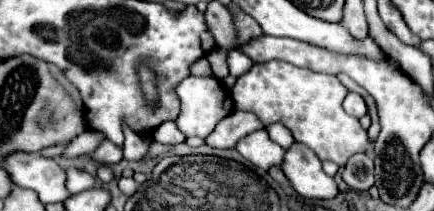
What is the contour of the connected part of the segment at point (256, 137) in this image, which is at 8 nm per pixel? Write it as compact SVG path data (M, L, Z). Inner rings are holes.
M257 130L237 142L237 152L255 164L261 170L269 170L271 166L279 166L283 162L285 150L275 144L265 130Z

